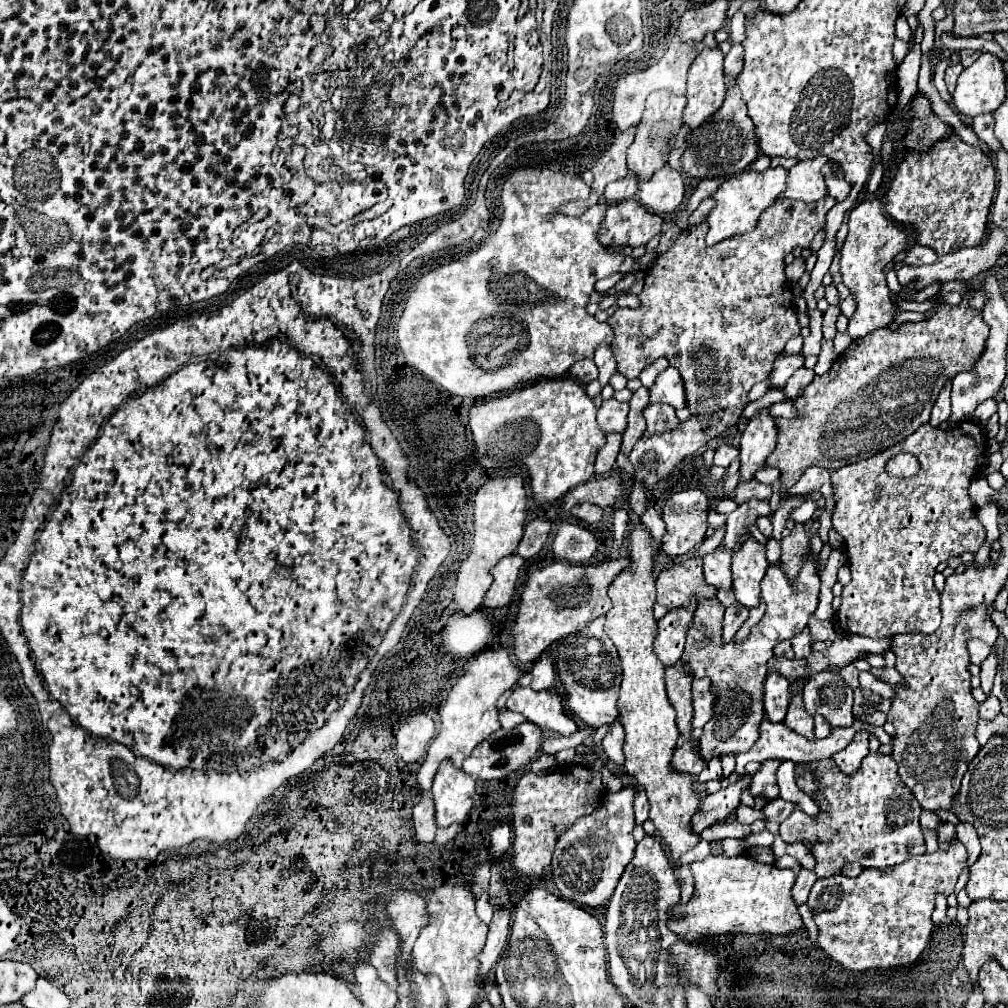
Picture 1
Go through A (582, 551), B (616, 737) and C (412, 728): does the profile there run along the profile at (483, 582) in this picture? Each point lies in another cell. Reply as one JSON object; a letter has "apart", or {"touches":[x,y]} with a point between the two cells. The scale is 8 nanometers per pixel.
{"A":"apart","B":"apart","C":"apart"}

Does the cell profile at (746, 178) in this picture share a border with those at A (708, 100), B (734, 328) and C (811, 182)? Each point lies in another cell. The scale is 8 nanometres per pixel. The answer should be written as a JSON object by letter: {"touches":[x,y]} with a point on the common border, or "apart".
{"A":"apart","B":{"touches":[736,234]},"C":{"touches":[786,183]}}

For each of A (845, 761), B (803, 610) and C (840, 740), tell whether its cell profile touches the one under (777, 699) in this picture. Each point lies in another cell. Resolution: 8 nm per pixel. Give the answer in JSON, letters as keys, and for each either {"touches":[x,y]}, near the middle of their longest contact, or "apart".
{"A":"apart","B":{"touches":[763,694]},"C":{"touches":[772,721]}}

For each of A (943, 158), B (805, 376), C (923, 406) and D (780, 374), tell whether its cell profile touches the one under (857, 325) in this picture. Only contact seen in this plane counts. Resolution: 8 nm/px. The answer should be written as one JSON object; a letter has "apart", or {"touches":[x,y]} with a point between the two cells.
{"A":{"touches":[890,216]},"B":"apart","C":{"touches":[869,333]},"D":"apart"}

